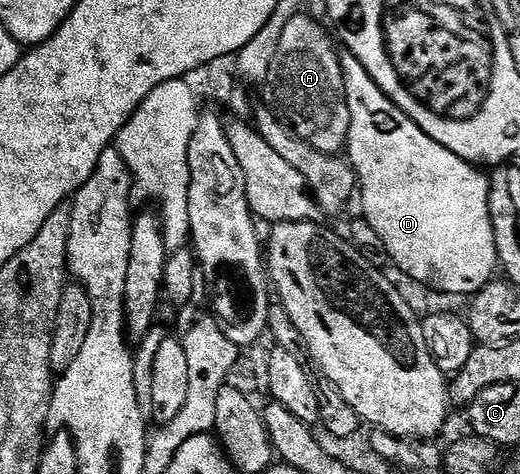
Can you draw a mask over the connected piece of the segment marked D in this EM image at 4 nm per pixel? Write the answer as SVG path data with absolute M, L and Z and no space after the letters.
M346 50L339 52L339 66L343 75L343 86L345 88L345 98L349 106L349 114L351 121L349 122L349 134L347 135L346 155L349 157L349 163L355 169L357 177L357 192L361 197L363 195L363 212L362 215L373 226L373 230L377 230L377 234L381 234L381 242L385 242L385 250L387 251L390 263L396 264L405 275L411 280L416 280L419 284L424 284L427 288L432 288L435 292L448 292L451 296L464 296L470 298L479 292L487 284L492 283L495 270L499 264L498 254L494 248L494 230L490 222L489 206L489 189L488 177L482 176L480 169L476 165L471 164L467 160L457 158L457 154L453 154L453 150L445 150L445 146L441 146L441 142L433 142L433 138L429 138L429 134L425 134L425 130L421 130L421 126L417 126L417 122L410 120L386 94L379 89L377 82L373 82L373 78L369 78L369 74L365 70L365 66L361 66L361 62L357 60L354 54Z

